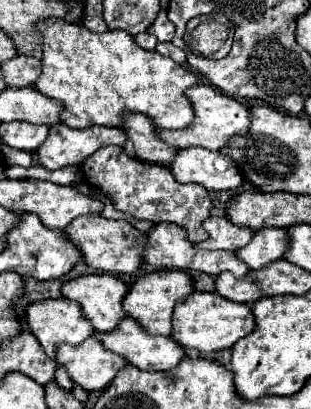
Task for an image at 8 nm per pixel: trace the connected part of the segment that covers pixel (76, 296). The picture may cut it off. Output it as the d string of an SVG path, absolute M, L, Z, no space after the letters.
M88 274L62 286L62 294L82 306L84 316L98 332L116 330L128 316L122 310L122 300L126 298L128 290L128 284L112 274Z

